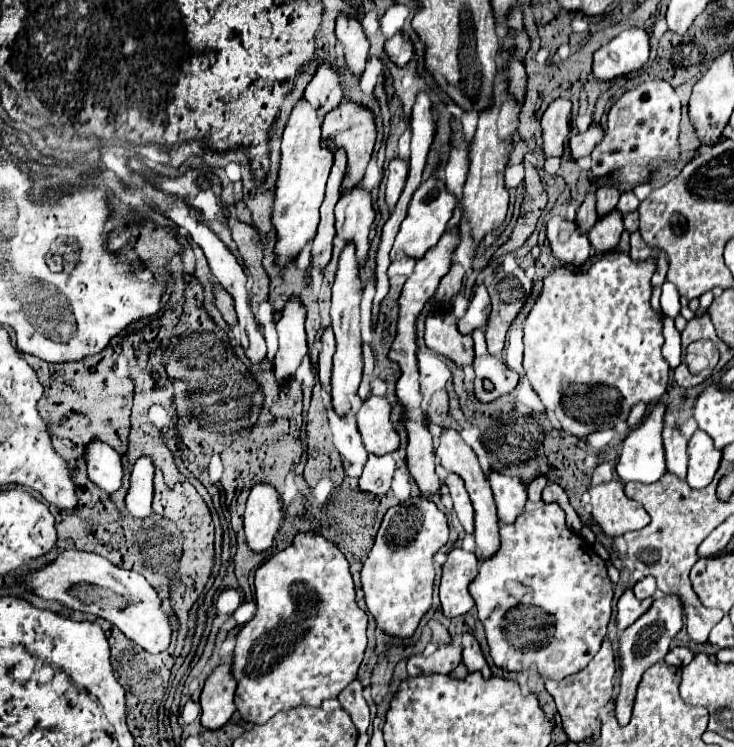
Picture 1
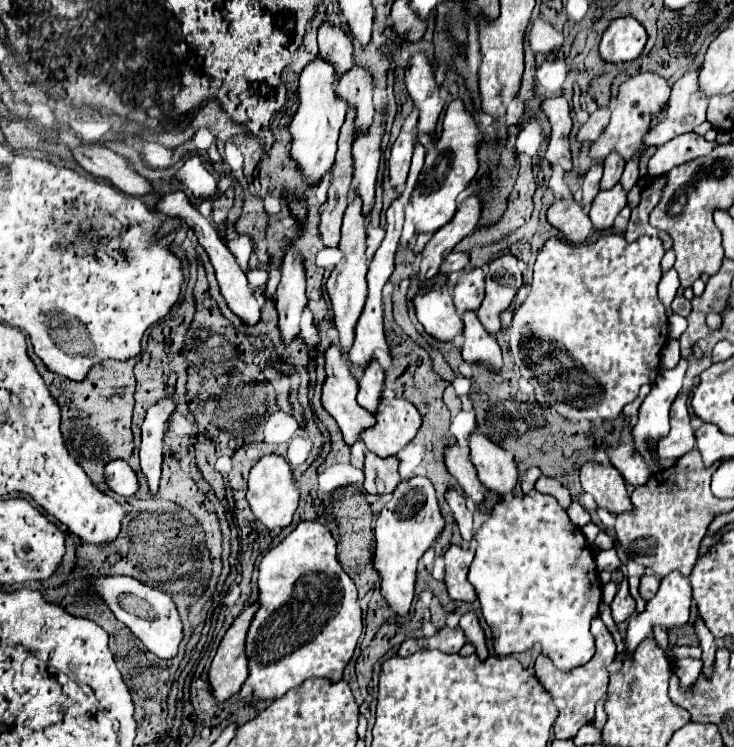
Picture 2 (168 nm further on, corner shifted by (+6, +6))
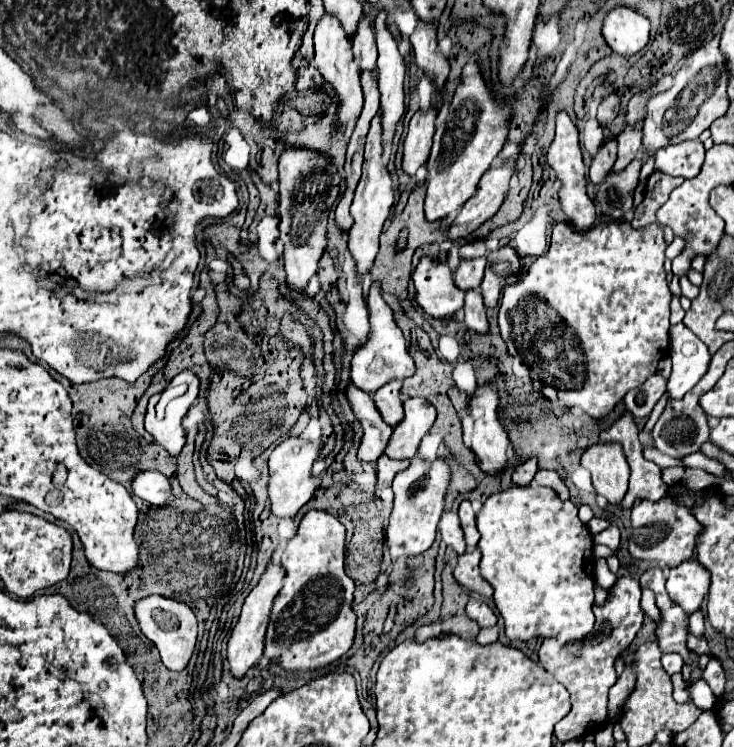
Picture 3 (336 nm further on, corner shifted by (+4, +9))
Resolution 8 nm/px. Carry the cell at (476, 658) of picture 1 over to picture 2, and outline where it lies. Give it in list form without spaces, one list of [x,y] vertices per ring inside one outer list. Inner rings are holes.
[[[468,612],[460,618],[460,628],[464,630],[466,634],[466,640],[472,642],[476,646],[476,654],[480,656],[480,660],[486,660],[488,656],[488,646],[486,646],[486,636],[484,636],[484,630],[478,622],[478,616],[474,612]]]

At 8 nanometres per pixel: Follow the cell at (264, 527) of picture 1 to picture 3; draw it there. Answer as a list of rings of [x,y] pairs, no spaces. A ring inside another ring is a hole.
[[[288,437],[278,447],[274,447],[274,451],[270,453],[270,459],[268,459],[268,469],[270,469],[268,497],[270,497],[272,515],[276,515],[280,519],[294,517],[300,511],[300,507],[310,501],[310,497],[314,495],[314,489],[316,489],[310,467],[314,463],[314,459],[318,457],[320,445],[322,445],[320,441],[310,443],[310,441]]]

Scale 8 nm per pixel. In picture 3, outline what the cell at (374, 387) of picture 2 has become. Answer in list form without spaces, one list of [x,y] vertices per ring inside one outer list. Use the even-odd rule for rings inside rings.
[[[392,379],[388,383],[384,383],[378,391],[374,391],[374,403],[382,415],[382,419],[388,423],[388,425],[396,425],[400,419],[402,419],[402,401],[398,397],[400,393],[400,387],[402,387],[402,381],[398,379]]]

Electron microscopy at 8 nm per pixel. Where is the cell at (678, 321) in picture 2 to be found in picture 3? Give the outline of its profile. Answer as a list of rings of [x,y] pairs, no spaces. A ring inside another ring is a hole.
[[[678,323],[670,327],[670,357],[672,373],[666,381],[666,395],[668,401],[674,401],[682,399],[700,381],[708,369],[710,353],[684,323]]]

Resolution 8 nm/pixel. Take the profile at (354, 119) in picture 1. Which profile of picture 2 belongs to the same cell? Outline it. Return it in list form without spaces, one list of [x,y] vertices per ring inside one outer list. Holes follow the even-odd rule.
[[[354,64],[346,74],[342,74],[336,86],[336,94],[344,98],[350,106],[356,106],[358,110],[356,132],[366,132],[368,126],[372,124],[374,116],[372,92],[374,92],[372,74],[362,64]]]

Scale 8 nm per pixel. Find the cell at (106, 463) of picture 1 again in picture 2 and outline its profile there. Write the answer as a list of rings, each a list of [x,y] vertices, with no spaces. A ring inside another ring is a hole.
[[[112,460],[104,468],[106,484],[112,492],[120,496],[136,496],[138,492],[138,478],[136,472],[124,460]]]

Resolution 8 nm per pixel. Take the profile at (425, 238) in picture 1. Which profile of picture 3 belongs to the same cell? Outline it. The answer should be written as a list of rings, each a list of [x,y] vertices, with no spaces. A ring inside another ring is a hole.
[[[470,59],[464,65],[462,81],[450,103],[448,117],[434,133],[434,145],[430,151],[430,159],[426,163],[428,181],[424,213],[428,221],[438,221],[458,211],[468,201],[468,197],[474,195],[480,177],[490,167],[490,163],[500,153],[506,141],[510,117],[512,117],[510,105],[502,105],[496,99],[492,99],[492,95],[484,87],[478,69],[478,59]]]

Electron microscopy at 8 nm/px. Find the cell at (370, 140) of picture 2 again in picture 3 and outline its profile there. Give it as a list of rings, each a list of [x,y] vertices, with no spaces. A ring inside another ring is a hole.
[[[380,13],[376,19],[376,41],[378,41],[378,93],[380,93],[380,123],[382,123],[382,145],[394,137],[396,125],[404,113],[404,75],[406,67],[398,53],[396,41],[384,25],[386,15]]]

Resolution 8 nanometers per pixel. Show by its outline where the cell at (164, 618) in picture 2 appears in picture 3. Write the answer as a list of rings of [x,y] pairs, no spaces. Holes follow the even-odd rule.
[[[148,595],[134,603],[136,621],[140,631],[156,645],[160,651],[162,663],[172,671],[182,671],[188,665],[188,659],[196,645],[196,617],[186,603],[162,597],[162,595]]]

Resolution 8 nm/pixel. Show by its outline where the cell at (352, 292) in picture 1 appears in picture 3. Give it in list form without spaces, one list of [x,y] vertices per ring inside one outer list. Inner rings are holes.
[[[378,115],[372,119],[368,137],[366,137],[366,151],[364,151],[364,165],[362,165],[362,177],[358,181],[358,187],[354,191],[354,201],[350,207],[350,215],[354,219],[352,229],[348,231],[348,249],[352,259],[356,261],[356,271],[366,275],[370,273],[372,265],[374,265],[374,257],[378,253],[378,237],[382,231],[382,225],[386,221],[386,217],[390,215],[390,207],[394,205],[394,191],[392,191],[392,179],[386,171],[386,163],[382,159],[384,147],[380,141],[380,121]]]

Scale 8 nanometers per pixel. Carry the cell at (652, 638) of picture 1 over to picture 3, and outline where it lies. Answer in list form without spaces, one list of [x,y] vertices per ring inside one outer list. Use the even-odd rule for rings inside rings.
[[[688,561],[670,569],[666,591],[674,603],[678,603],[684,613],[694,613],[708,589],[708,573],[698,565],[698,561]]]

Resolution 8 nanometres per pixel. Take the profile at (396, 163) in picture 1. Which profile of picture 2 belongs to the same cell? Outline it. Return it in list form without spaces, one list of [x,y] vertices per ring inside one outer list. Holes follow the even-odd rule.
[[[402,130],[400,136],[396,138],[394,146],[392,146],[392,154],[390,154],[390,182],[392,182],[392,186],[398,192],[404,190],[416,140],[418,140],[418,134],[416,132]]]

